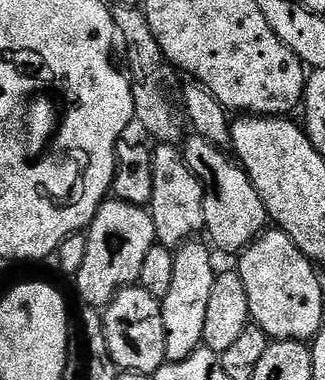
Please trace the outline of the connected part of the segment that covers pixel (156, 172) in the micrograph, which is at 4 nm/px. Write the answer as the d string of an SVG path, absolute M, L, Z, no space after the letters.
M157 143L152 148L151 161L151 201L147 205L149 216L153 218L157 243L162 247L176 249L182 243L190 242L193 235L204 228L204 189L200 179L187 165L185 152L171 143Z

